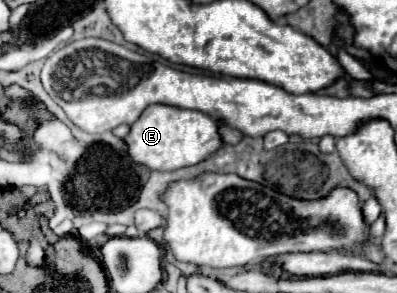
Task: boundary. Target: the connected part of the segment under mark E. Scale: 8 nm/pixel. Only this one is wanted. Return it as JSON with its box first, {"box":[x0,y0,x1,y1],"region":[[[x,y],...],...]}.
{"box":[124,104,224,172],"region":[[[152,104],[146,108],[146,112],[142,112],[142,116],[130,126],[130,134],[124,138],[124,142],[128,144],[128,154],[134,162],[158,172],[170,172],[200,164],[224,144],[214,118],[198,110],[170,108],[164,104]]]}

